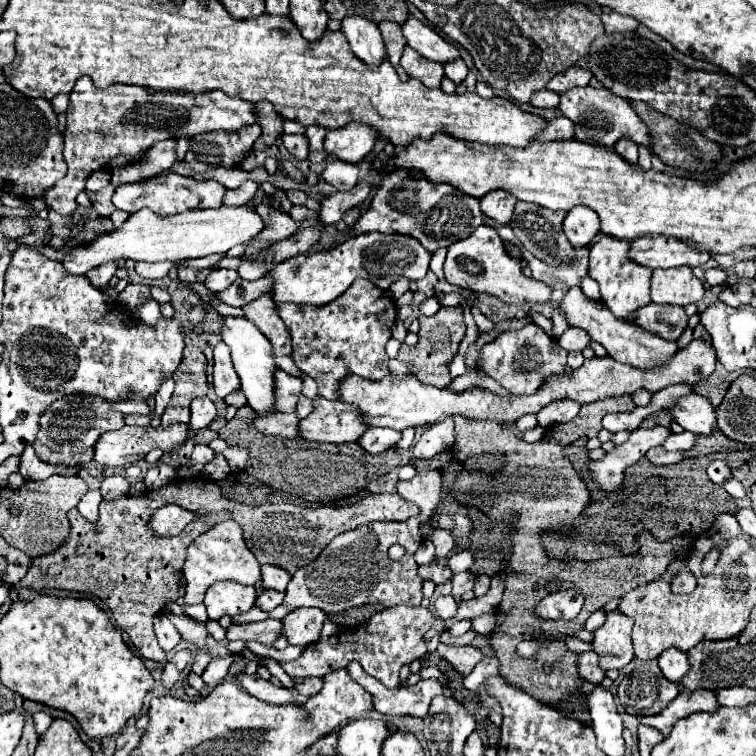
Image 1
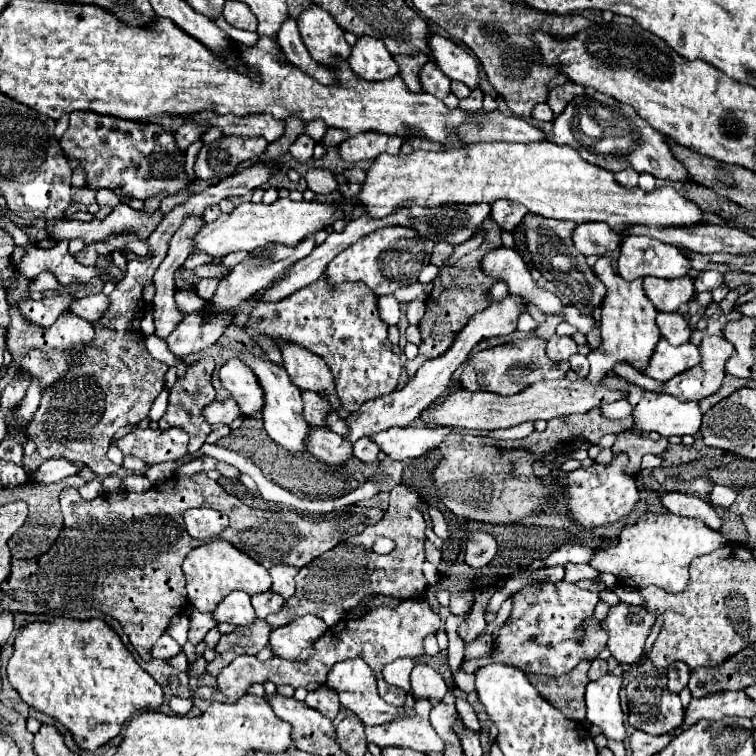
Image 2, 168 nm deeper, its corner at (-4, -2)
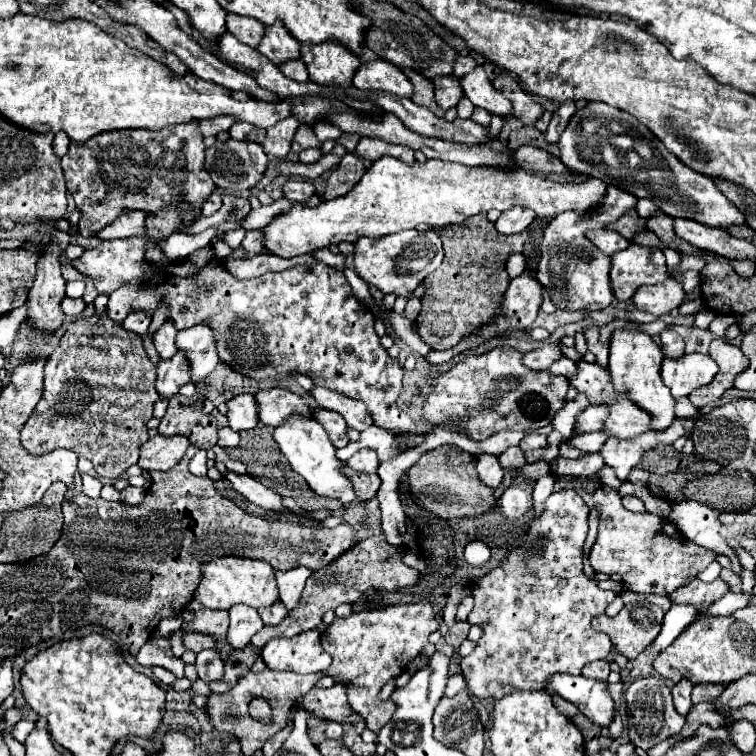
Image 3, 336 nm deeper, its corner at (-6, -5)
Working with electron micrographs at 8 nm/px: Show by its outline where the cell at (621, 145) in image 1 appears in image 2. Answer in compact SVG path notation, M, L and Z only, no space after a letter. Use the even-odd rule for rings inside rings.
M624 169L620 173L615 174L615 180L618 185L622 185L627 189L636 189L638 187L638 173L630 173L632 169Z

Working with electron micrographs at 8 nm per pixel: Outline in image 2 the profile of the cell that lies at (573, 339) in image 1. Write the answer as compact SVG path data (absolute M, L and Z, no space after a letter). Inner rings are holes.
M554 335L548 339L546 353L548 353L548 359L552 359L552 361L566 361L570 355L578 353L578 345L574 343L572 337Z

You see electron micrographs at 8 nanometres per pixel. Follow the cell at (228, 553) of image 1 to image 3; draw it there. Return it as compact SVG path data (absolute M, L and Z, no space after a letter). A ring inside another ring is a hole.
M220 556L200 564L202 580L194 592L194 598L212 610L228 610L230 606L242 602L252 608L262 608L278 600L278 588L274 580L274 568L264 560L250 560L238 556Z

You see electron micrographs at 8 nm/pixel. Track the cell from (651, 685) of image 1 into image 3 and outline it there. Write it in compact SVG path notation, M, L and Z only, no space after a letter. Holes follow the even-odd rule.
M638 678L632 682L626 690L626 702L628 702L628 734L630 742L634 742L638 748L652 748L658 742L674 736L678 730L684 728L686 718L676 712L670 696L670 688L664 680L656 678Z

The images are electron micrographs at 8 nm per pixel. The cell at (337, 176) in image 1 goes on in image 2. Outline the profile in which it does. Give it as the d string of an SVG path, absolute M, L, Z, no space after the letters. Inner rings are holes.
M310 169L304 179L306 179L308 189L314 193L332 193L338 187L334 175L326 169Z

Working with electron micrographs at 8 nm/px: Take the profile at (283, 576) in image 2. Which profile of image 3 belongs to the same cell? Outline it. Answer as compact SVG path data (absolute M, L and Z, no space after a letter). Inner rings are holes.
M304 566L290 568L290 570L276 570L276 582L278 582L278 590L280 590L280 600L284 602L284 606L288 610L292 610L298 604L300 594L302 594L304 584L306 584L310 574L312 574L312 570L308 570Z

